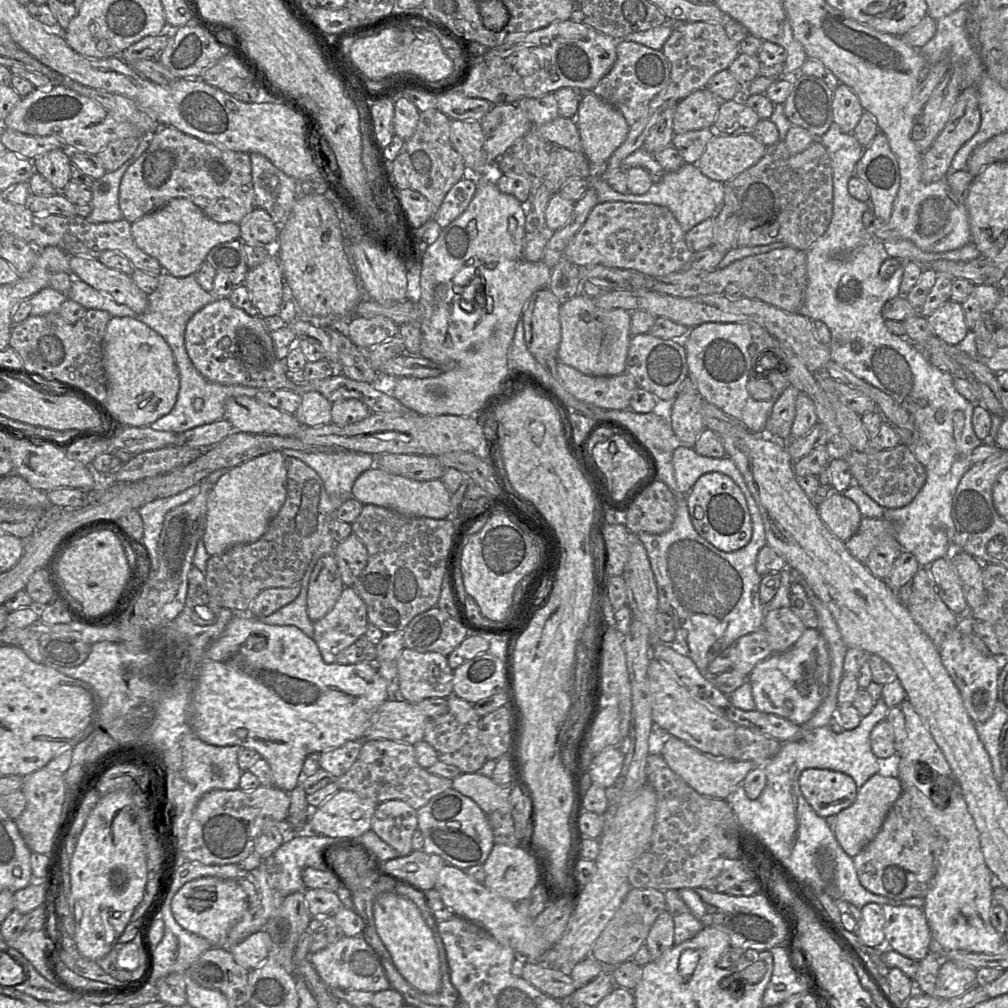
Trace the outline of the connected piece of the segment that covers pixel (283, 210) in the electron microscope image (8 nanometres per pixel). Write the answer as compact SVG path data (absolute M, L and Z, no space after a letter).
M250 153L250 160L255 207L267 211L275 224L284 223L299 197L299 182L259 153Z

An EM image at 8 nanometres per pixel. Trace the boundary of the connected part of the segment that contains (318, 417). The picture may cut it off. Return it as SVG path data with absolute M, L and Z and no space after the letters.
M317 391L301 396L301 404L294 416L302 426L316 427L331 423L332 403Z

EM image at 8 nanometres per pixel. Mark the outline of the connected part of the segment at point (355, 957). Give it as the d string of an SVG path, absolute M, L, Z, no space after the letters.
M344 935L339 941L311 954L308 959L328 988L341 987L367 992L379 992L391 988L378 953L366 942L363 936Z

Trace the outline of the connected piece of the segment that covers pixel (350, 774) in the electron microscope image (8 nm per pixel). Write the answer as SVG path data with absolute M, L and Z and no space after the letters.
M364 740L357 760L335 782L339 790L355 792L378 804L401 800L416 811L433 797L452 788L451 779L433 775L418 764L414 745L389 740Z

